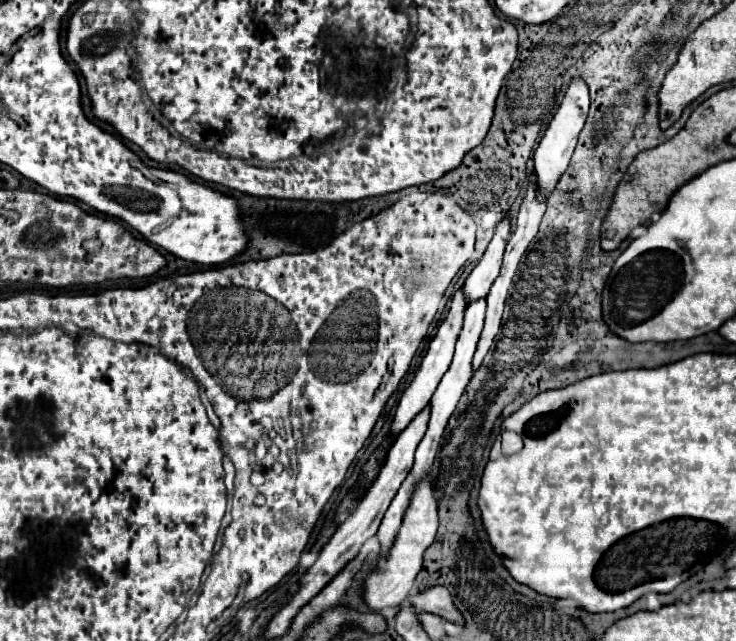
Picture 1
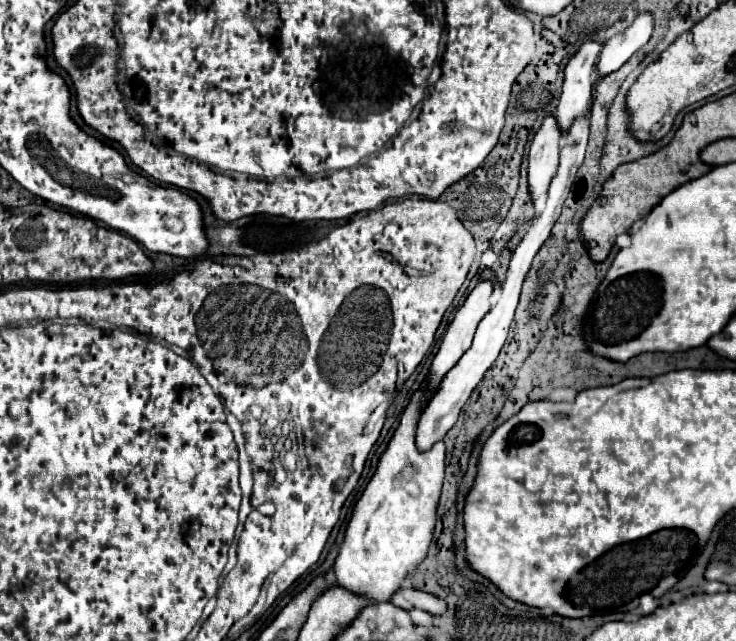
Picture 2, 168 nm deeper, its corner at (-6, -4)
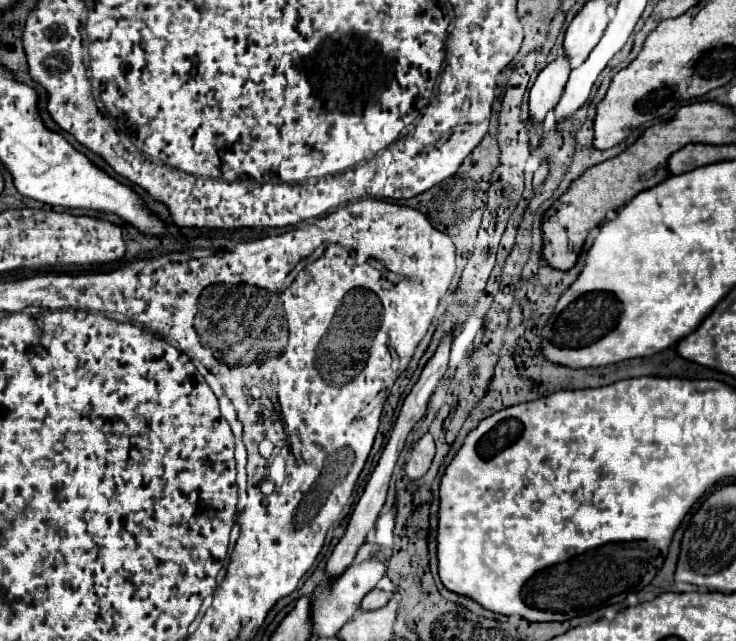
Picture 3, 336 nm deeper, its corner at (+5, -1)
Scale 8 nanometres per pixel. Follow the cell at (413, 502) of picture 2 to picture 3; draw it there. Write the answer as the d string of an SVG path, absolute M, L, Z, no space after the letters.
M427 432L412 448L412 456L406 464L406 474L410 480L422 478L435 456L436 446L432 435Z

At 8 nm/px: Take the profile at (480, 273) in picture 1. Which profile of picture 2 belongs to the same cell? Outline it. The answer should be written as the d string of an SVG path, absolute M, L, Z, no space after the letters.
M481 281L481 283L477 283L475 285L475 289L467 295L467 299L465 299L465 303L457 309L457 313L455 313L455 319L451 321L451 325L447 327L447 333L445 333L445 337L443 337L443 343L441 343L441 347L439 347L439 351L437 351L437 355L435 355L435 359L433 359L433 365L431 365L431 383L429 383L429 397L427 397L427 401L433 397L433 393L437 391L437 387L439 387L439 383L441 383L441 379L445 377L445 373L459 361L459 357L471 347L471 341L473 341L473 335L475 335L475 329L477 329L477 325L479 325L479 321L483 319L483 315L491 309L491 293L493 293L493 281Z

